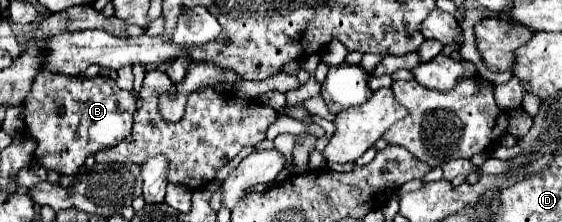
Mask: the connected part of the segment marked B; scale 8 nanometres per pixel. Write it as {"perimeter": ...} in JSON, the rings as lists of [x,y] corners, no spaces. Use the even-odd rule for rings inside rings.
{"perimeter":[[[40,72],[24,100],[24,106],[26,128],[38,142],[34,154],[36,162],[46,170],[76,174],[86,156],[112,148],[130,136],[134,112],[138,108],[138,94],[134,90],[122,90],[116,80],[104,76],[80,78]]]}

